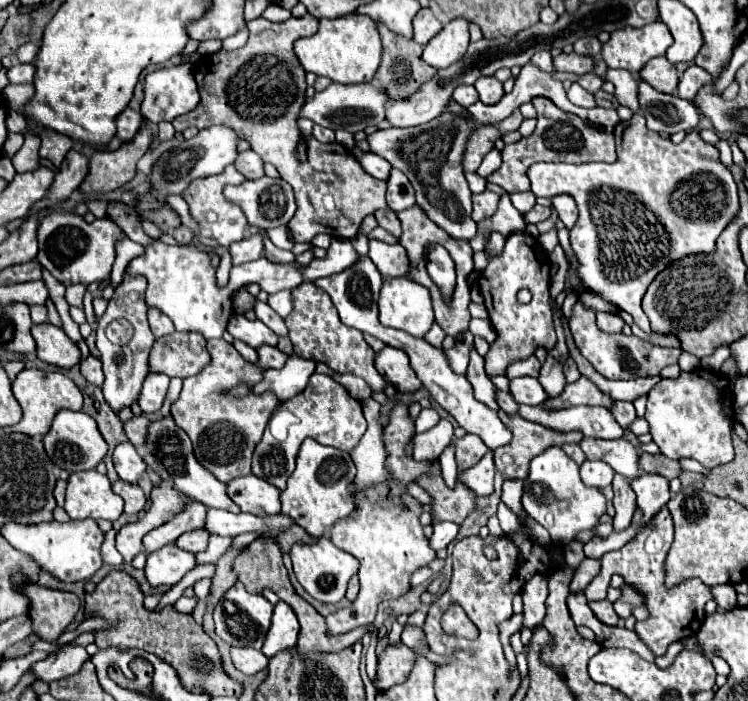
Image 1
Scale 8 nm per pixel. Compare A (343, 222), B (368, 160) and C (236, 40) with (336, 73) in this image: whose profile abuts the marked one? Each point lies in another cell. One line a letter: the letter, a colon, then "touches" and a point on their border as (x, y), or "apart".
A: touches (297, 40)
B: apart
C: apart

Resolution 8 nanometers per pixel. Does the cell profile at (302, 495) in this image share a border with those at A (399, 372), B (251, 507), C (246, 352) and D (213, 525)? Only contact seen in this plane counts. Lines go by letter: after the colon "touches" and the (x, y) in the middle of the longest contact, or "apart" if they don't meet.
A: apart
B: touches (279, 502)
C: apart
D: touches (288, 516)

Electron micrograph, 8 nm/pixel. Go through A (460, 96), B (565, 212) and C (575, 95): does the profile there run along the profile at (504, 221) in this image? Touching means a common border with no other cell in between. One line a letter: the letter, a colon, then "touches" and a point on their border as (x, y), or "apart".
A: apart
B: apart
C: apart

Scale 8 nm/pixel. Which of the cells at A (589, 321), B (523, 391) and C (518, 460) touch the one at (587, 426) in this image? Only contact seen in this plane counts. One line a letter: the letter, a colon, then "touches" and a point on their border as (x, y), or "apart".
A: apart
B: touches (530, 405)
C: touches (550, 427)

